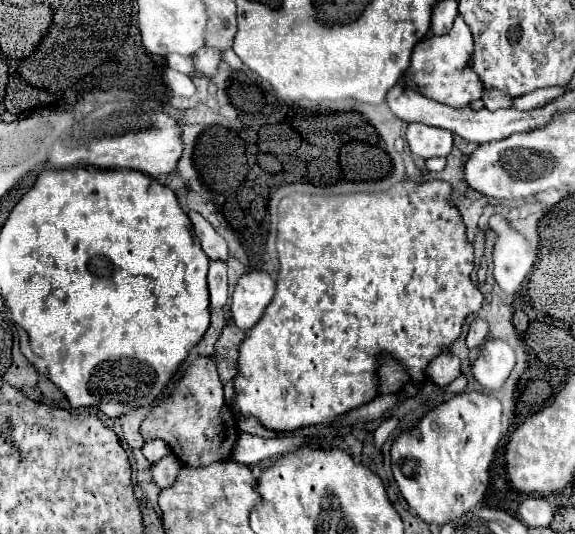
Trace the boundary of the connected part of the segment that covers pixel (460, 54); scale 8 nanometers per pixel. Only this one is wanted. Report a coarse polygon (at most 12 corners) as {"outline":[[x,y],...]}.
{"outline":[[457,16],[445,36],[421,40],[405,82],[467,106],[483,84],[471,68],[473,36]]}

